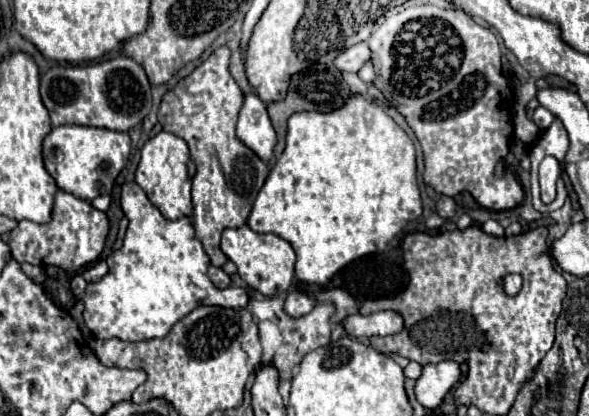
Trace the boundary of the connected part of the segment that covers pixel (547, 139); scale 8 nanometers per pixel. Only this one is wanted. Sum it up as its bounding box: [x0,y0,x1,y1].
[530,119,568,213]

